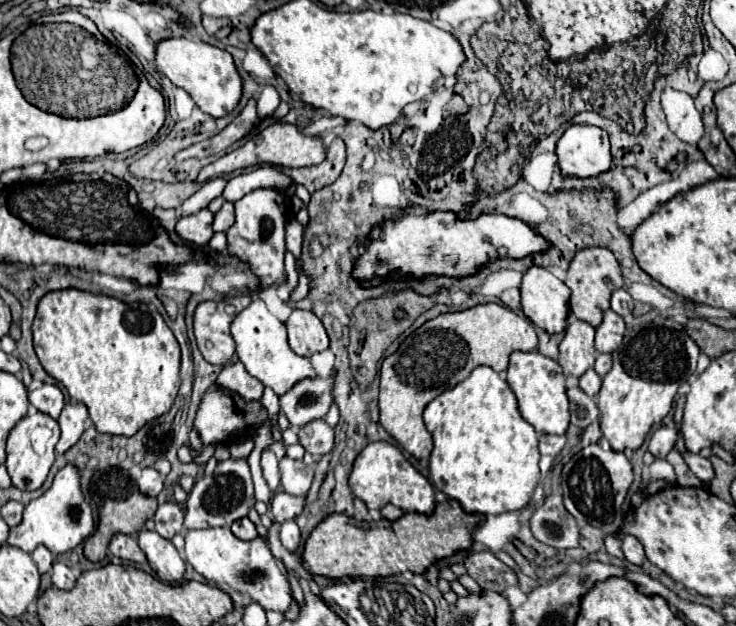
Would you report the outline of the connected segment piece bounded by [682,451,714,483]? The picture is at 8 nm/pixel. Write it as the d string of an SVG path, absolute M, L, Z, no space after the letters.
M684 451L682 453L686 465L690 467L690 471L702 481L702 483L708 483L714 479L714 469L712 469L712 463L708 459L704 459L702 455L698 453L690 453L690 451Z

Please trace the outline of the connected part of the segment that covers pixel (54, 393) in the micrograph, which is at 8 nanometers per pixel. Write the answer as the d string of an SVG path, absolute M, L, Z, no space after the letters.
M42 385L34 391L30 391L28 399L38 411L48 413L52 419L58 419L60 411L64 407L64 395L58 385Z

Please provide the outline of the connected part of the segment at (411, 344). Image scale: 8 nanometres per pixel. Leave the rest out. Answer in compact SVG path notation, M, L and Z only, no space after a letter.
M496 303L476 305L426 321L424 327L402 341L394 355L382 361L378 399L382 427L416 459L430 457L432 437L422 421L422 413L432 399L450 387L450 373L454 373L454 385L470 377L480 365L488 365L500 373L508 369L512 351L534 351L536 345L534 323Z

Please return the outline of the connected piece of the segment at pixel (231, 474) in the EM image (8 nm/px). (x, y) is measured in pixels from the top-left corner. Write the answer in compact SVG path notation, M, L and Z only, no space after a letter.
M228 459L218 463L216 471L210 477L200 477L194 483L194 489L188 495L186 501L186 529L208 529L208 527L226 527L236 519L242 519L248 515L248 511L254 507L254 489L252 489L252 477L250 467L246 459Z

